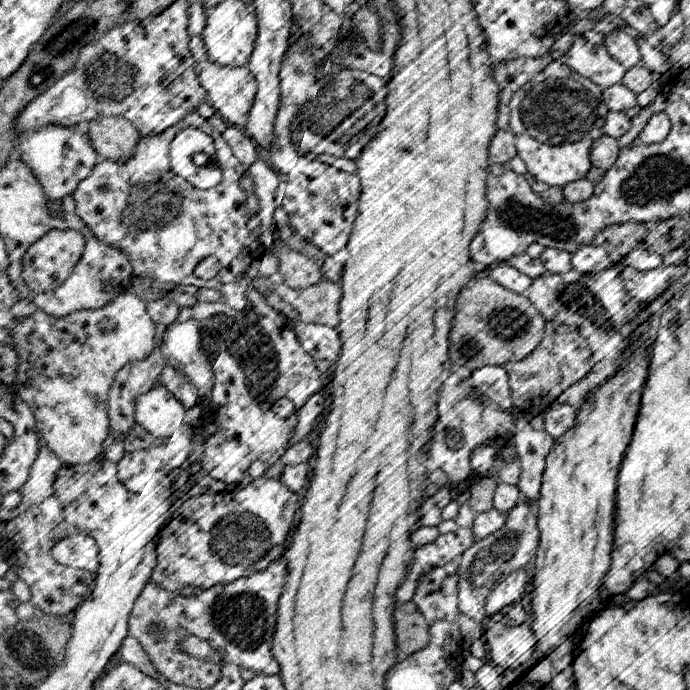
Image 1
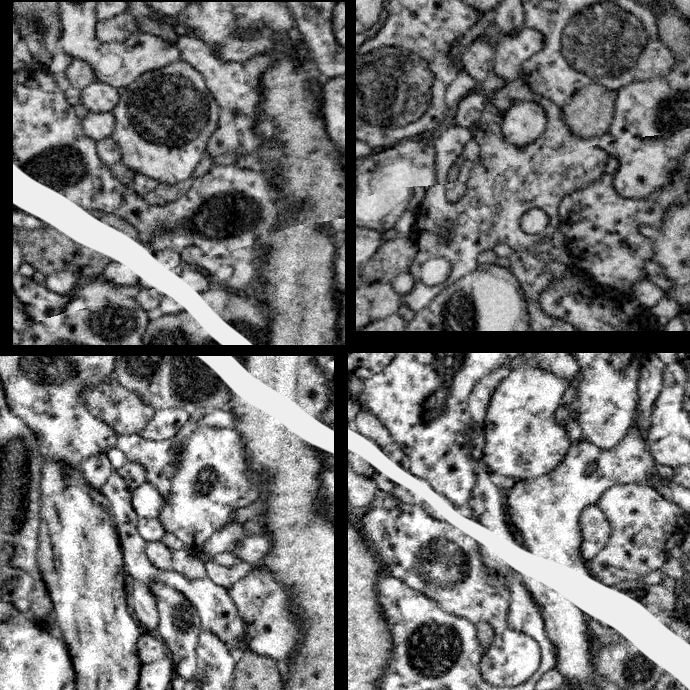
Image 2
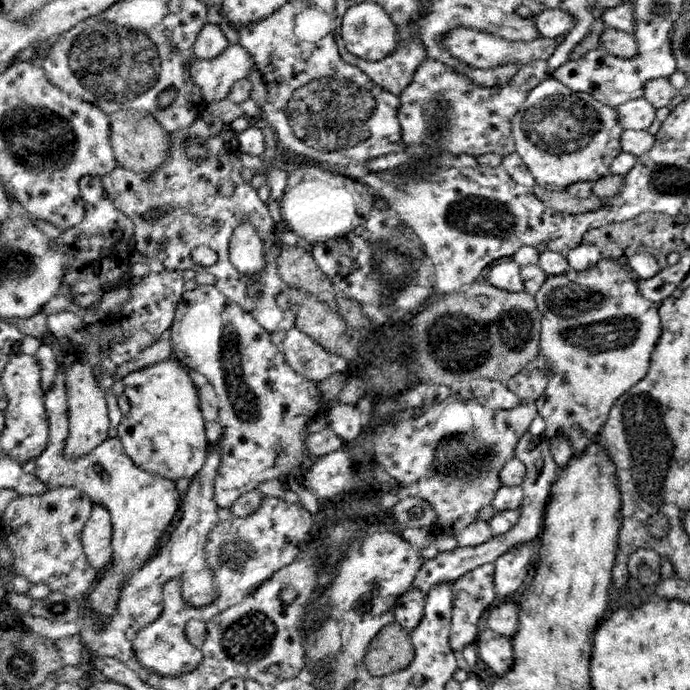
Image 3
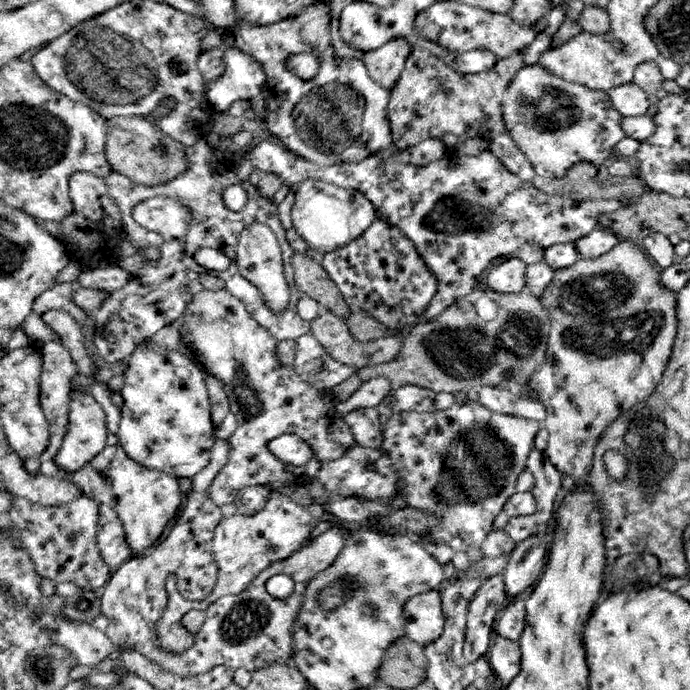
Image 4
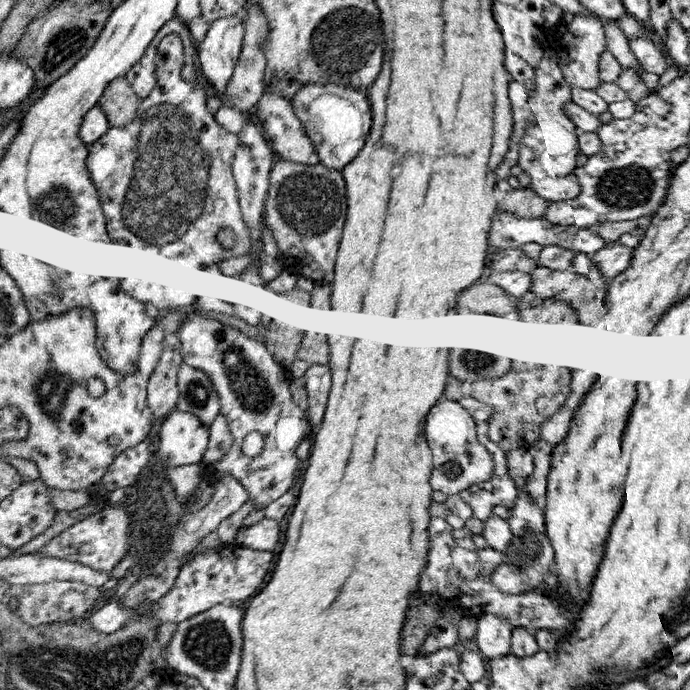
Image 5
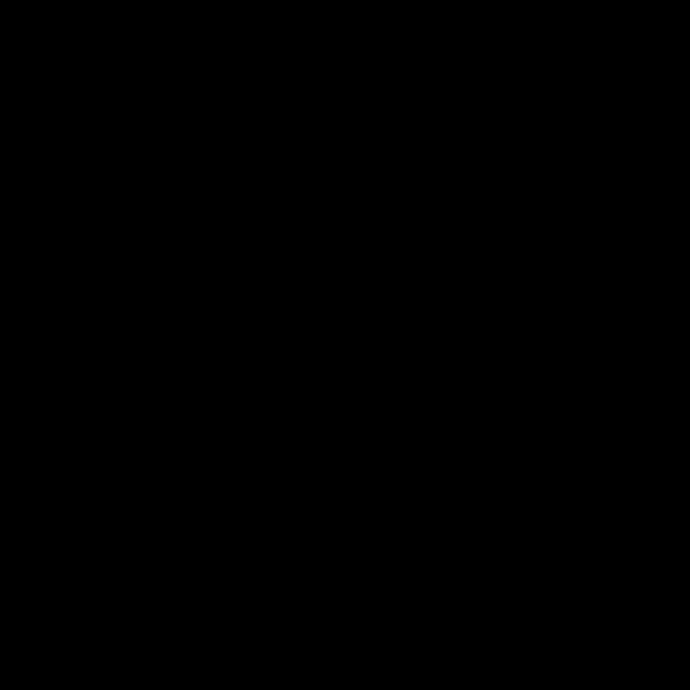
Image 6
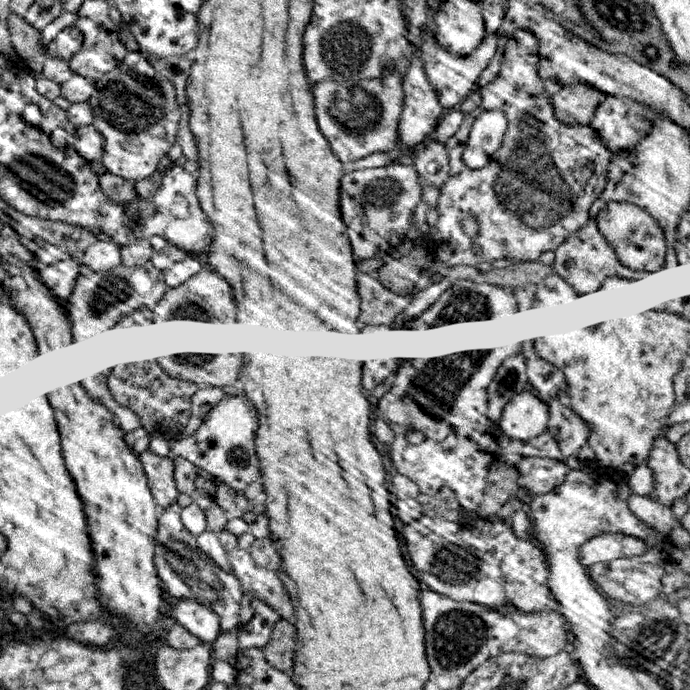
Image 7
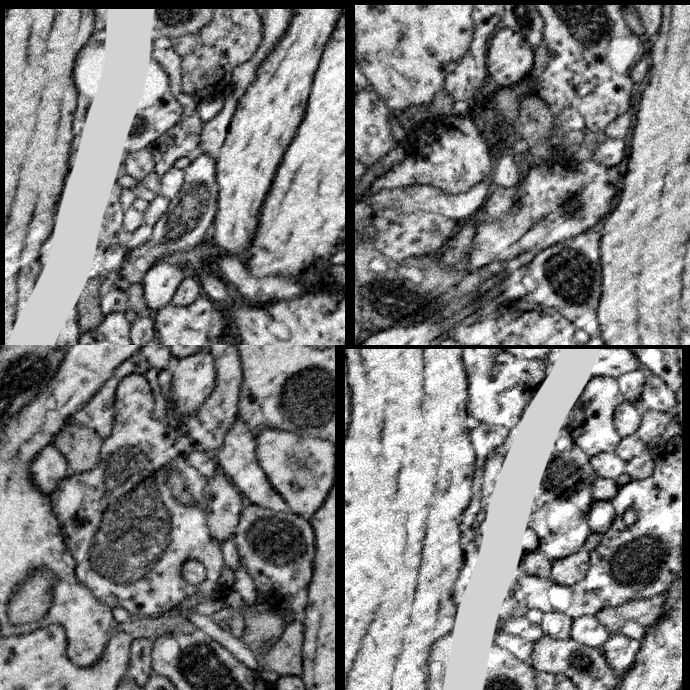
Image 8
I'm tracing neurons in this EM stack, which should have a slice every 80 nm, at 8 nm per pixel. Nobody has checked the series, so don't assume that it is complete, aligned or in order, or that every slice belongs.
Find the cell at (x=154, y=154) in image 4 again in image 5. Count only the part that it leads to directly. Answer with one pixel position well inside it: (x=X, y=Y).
(x=121, y=101)

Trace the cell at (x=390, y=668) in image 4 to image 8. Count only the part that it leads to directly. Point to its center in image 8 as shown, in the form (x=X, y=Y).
(x=90, y=315)

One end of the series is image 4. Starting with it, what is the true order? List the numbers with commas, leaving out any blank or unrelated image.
4, 3, 2, 1, 7, 8, 5

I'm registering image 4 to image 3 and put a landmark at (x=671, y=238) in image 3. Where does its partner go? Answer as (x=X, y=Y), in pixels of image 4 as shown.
(x=684, y=223)

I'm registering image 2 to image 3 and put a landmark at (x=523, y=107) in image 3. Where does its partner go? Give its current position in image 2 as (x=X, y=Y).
(x=207, y=92)

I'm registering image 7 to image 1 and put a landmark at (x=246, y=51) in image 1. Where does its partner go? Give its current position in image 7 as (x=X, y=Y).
(x=437, y=35)

